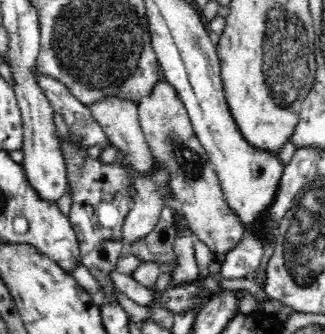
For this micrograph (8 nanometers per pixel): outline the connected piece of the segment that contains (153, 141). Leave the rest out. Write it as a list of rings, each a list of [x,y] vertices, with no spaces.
[[[164,77],[155,82],[150,94],[138,103],[139,125],[150,150],[163,172],[169,176],[168,185],[176,195],[181,210],[195,237],[206,243],[216,257],[223,257],[244,237],[236,214],[232,213],[222,196],[222,188],[205,149],[195,135],[185,104],[177,90]]]

